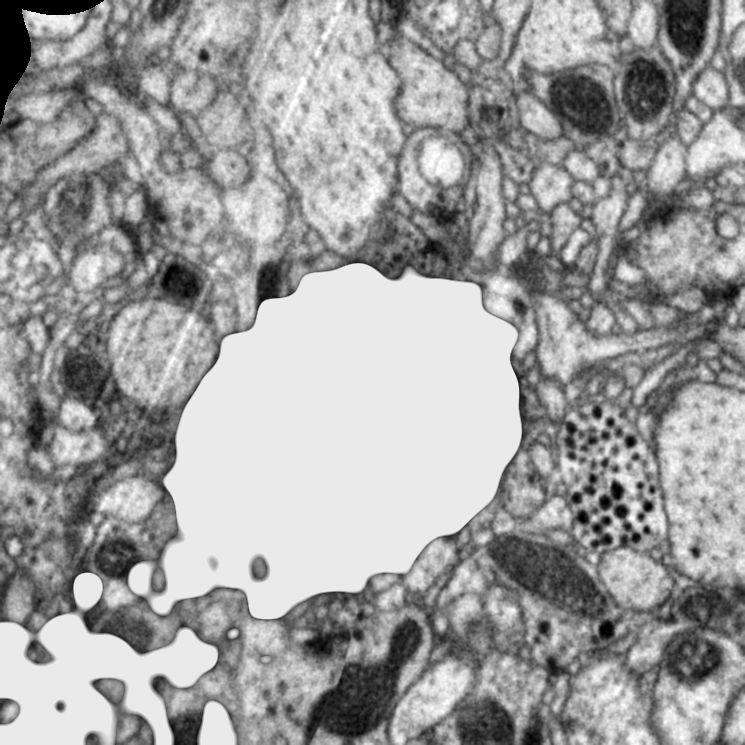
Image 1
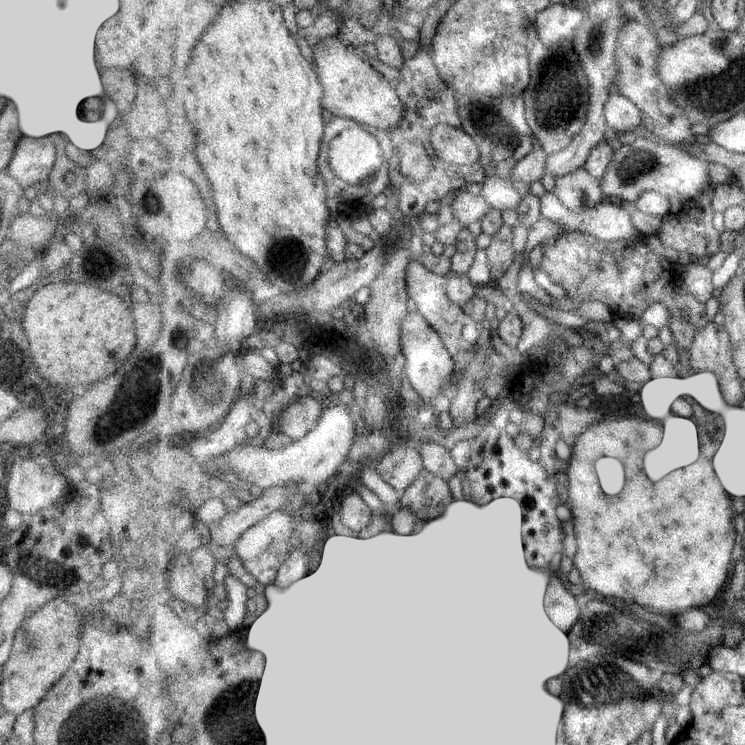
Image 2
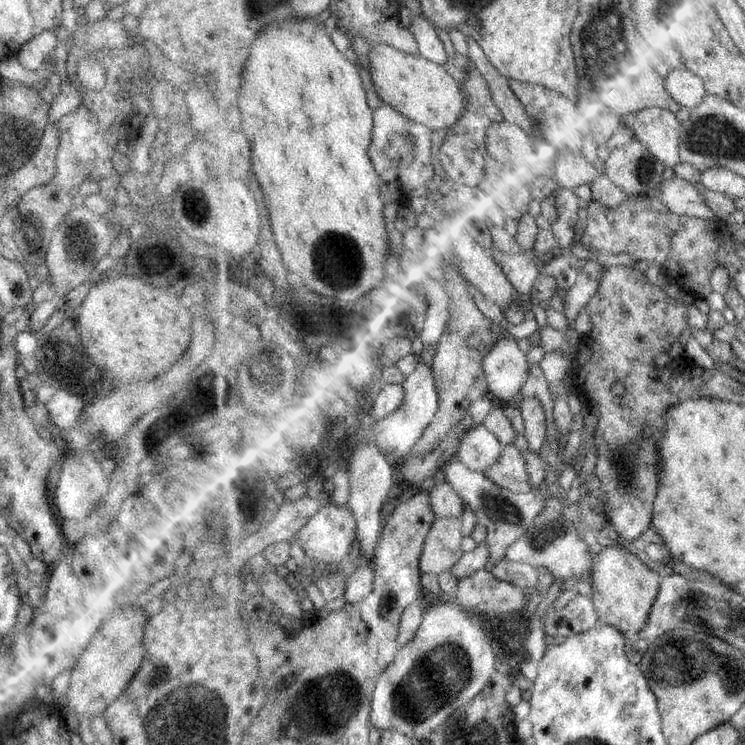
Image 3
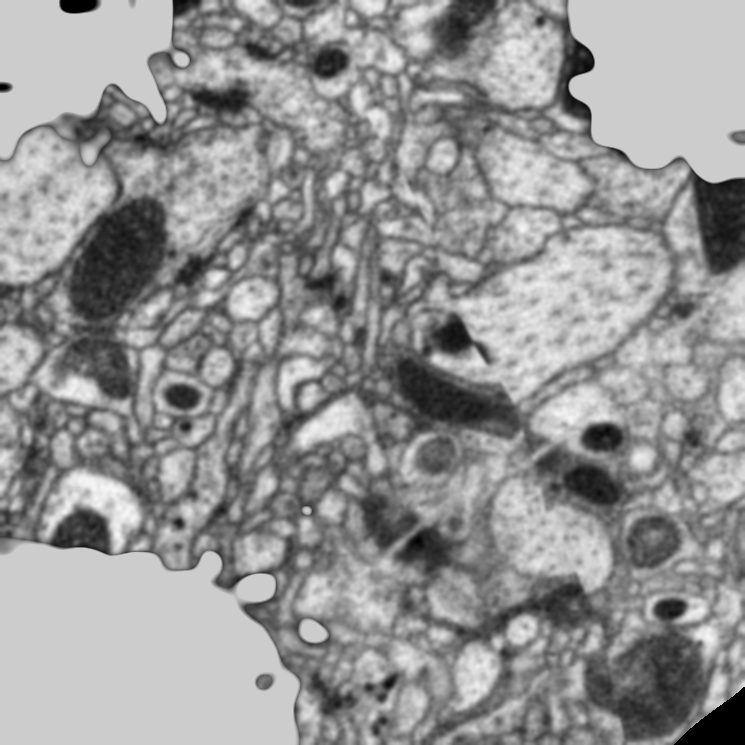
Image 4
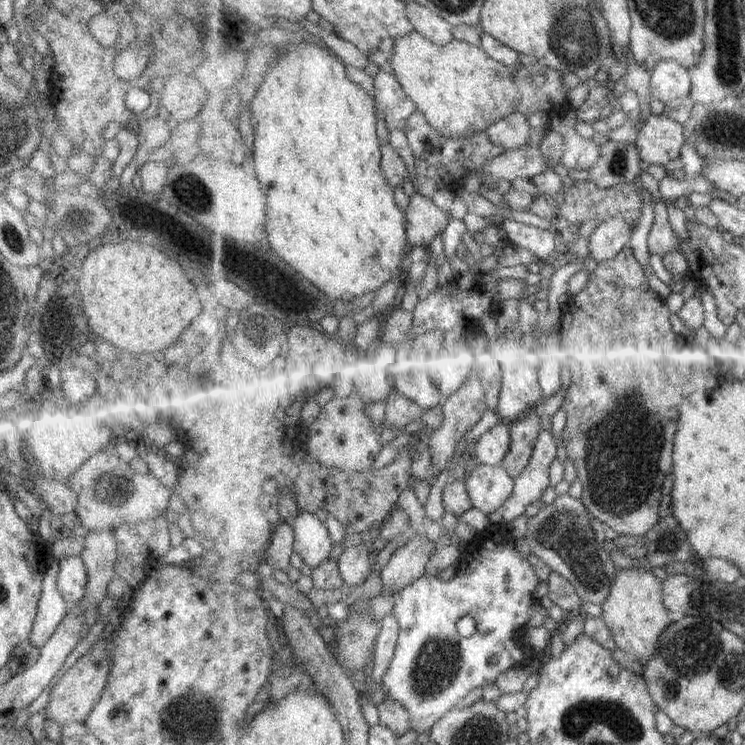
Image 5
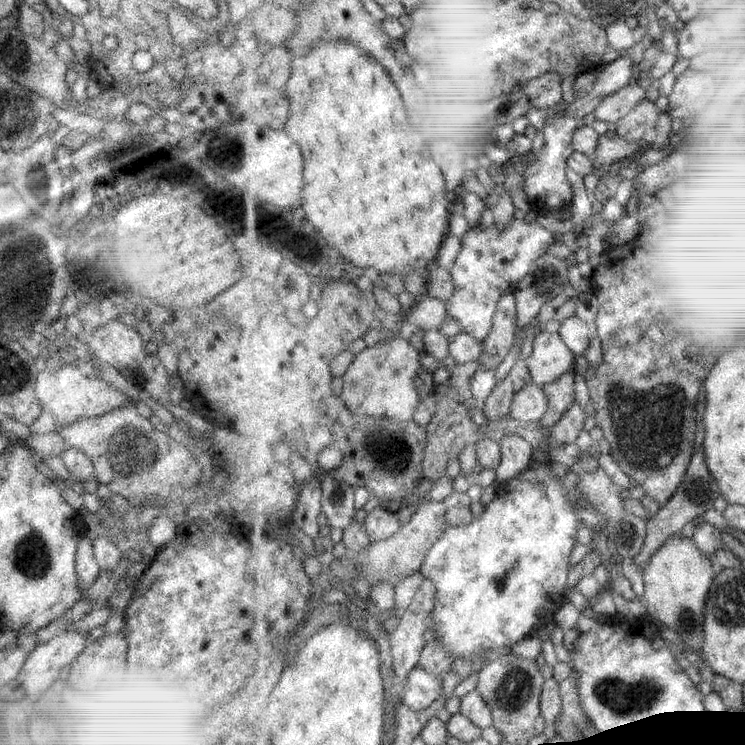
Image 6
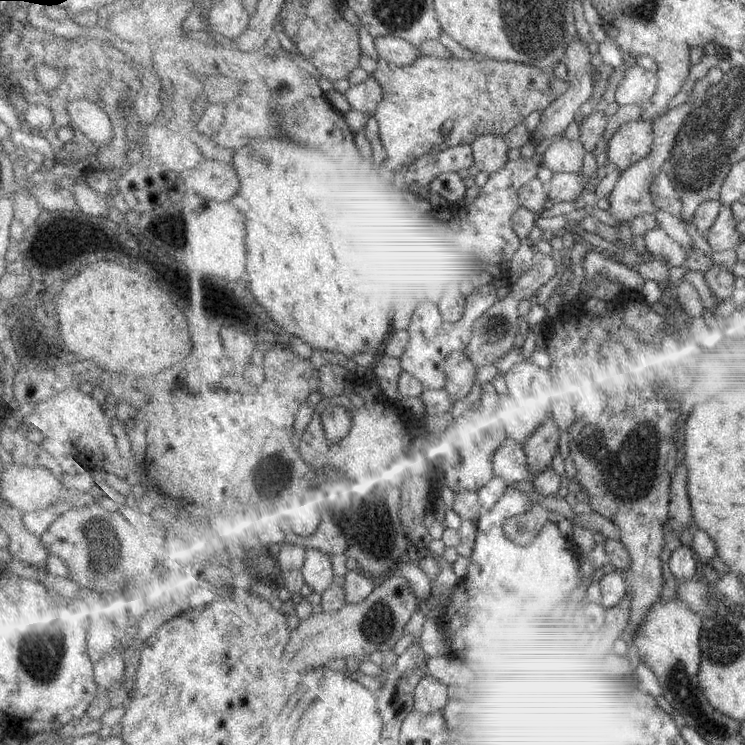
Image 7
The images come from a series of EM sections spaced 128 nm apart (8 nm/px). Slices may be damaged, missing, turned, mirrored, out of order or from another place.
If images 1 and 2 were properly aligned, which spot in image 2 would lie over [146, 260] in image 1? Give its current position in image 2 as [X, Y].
[60, 249]

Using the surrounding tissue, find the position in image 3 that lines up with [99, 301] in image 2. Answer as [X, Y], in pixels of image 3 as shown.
[151, 302]

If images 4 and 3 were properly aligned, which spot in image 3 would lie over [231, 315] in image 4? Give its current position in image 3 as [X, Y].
[516, 409]

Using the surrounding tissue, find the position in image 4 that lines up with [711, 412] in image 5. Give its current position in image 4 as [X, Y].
[87, 175]

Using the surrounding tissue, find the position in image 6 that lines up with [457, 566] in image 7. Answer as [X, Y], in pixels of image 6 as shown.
[476, 514]

